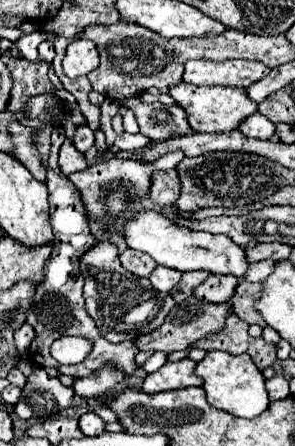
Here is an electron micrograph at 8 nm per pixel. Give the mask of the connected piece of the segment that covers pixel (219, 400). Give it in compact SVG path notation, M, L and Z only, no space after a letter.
M209 351L205 359L197 363L195 373L205 381L203 389L207 393L207 399L217 409L229 411L231 415L237 417L257 417L269 405L265 377L255 367L255 363L251 363L249 355L229 355L227 351Z

